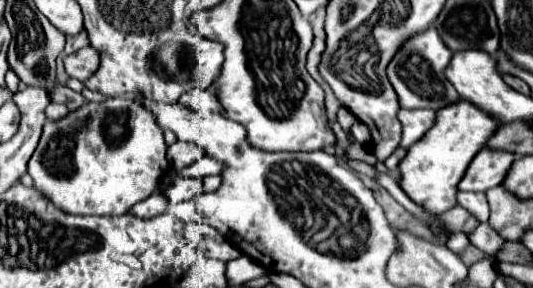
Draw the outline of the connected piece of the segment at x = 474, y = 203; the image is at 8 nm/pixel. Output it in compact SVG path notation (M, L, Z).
M458 192L458 204L466 208L478 222L486 222L489 219L488 200L482 192Z

